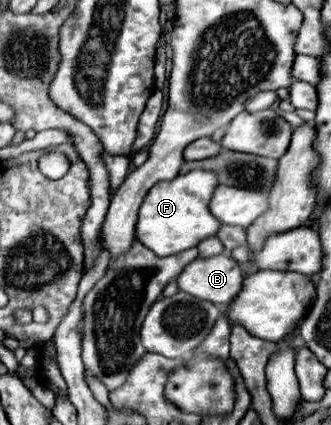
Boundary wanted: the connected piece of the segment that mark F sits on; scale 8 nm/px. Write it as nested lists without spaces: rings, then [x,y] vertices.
[[[191,170],[187,174],[179,174],[175,180],[159,182],[151,188],[141,206],[135,230],[137,240],[153,250],[157,256],[171,256],[195,248],[201,240],[215,236],[221,228],[221,222],[209,212],[209,202],[215,188],[217,174],[205,170]]]

